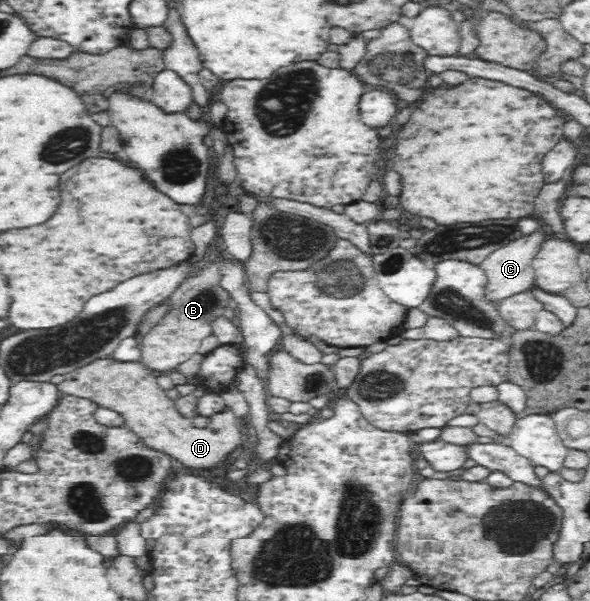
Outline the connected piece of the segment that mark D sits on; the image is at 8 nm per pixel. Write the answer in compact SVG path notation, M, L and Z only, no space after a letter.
M104 358L67 373L56 389L60 395L89 399L102 408L119 413L125 419L126 427L142 440L146 448L176 459L186 469L196 473L222 469L228 455L242 445L245 436L232 421L224 419L224 414L212 418L211 427L194 427L193 418L181 415L174 401L166 396L165 389L156 386L155 380L155 374L140 361L118 363Z

